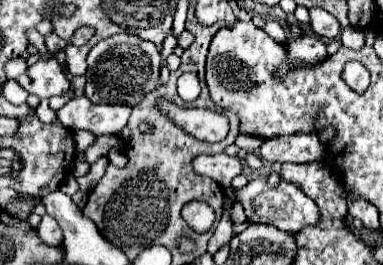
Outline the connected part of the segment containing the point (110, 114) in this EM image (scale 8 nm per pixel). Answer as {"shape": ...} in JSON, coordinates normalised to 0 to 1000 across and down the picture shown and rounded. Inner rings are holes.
{"shape":[[[191,366],[149,419],[149,449],[180,479],[180,494],[222,487],[243,509],[305,509],[342,434],[342,404],[326,396],[248,396],[232,374]]]}

